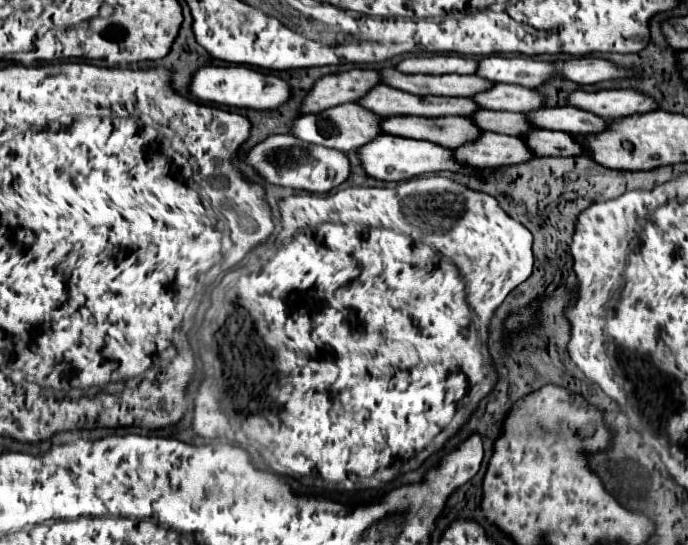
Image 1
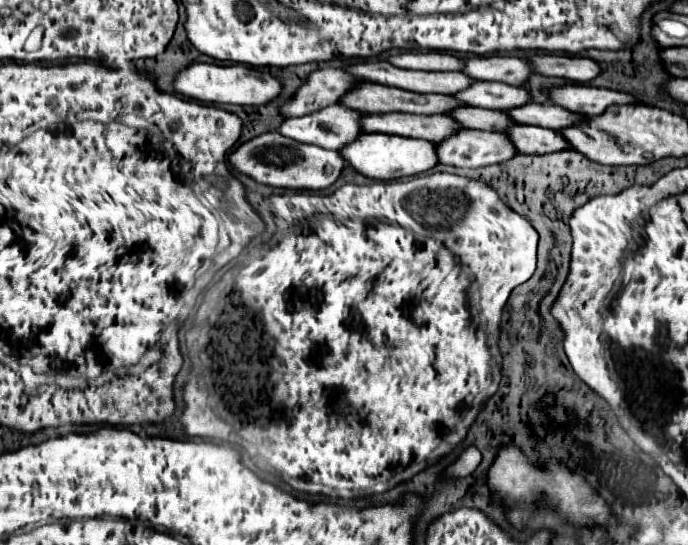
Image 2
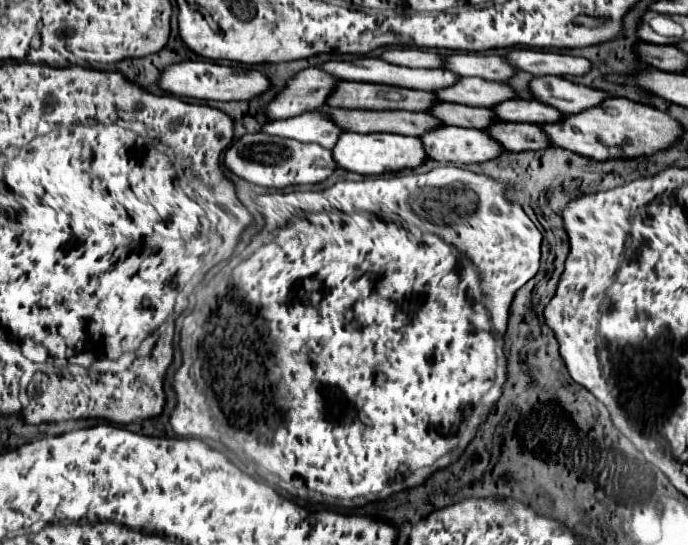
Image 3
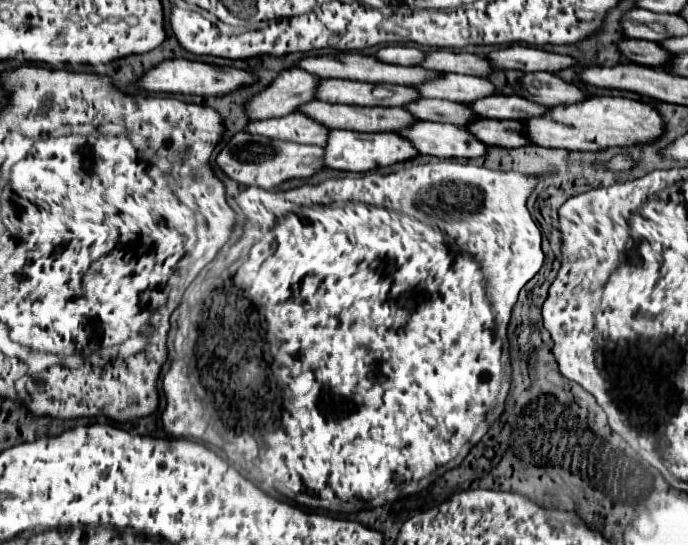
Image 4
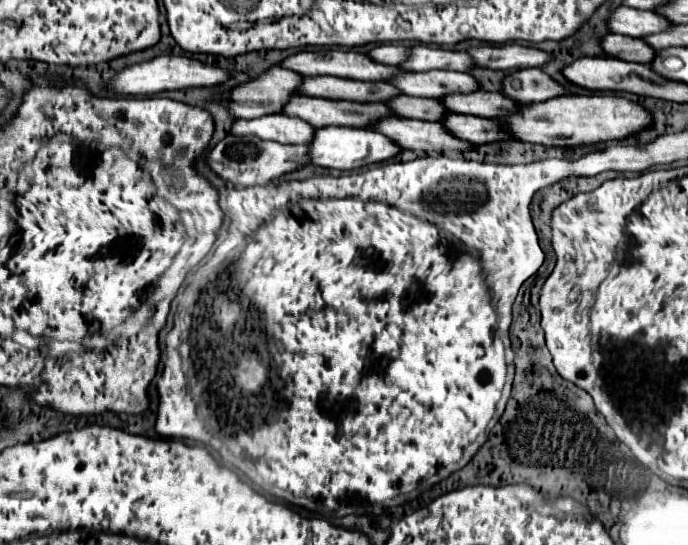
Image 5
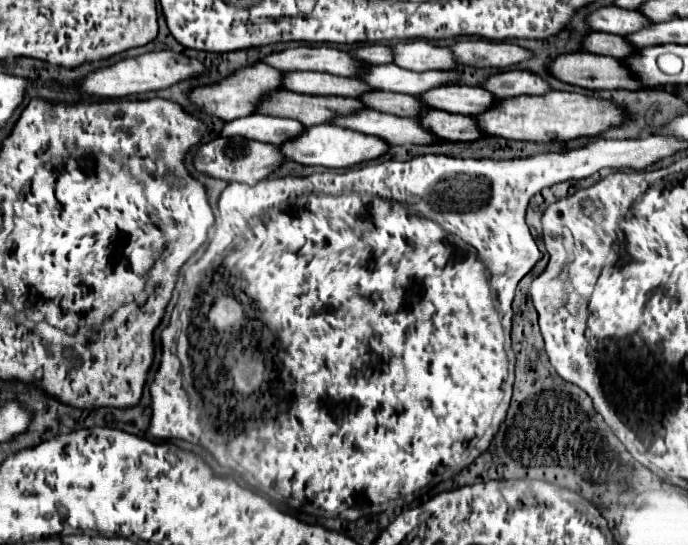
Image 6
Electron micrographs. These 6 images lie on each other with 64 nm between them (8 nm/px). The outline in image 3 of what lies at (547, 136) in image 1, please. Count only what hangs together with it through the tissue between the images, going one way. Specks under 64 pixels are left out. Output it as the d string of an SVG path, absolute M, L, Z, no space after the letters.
M494 122L484 130L492 140L500 142L504 150L522 152L522 150L540 150L548 148L544 132L536 124L516 124L516 122Z

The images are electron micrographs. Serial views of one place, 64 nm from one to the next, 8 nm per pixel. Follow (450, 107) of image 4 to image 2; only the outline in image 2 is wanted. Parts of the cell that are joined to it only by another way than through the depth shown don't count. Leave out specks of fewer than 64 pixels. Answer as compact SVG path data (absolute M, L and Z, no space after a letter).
M460 106L448 112L448 116L464 128L492 130L492 132L504 132L508 126L514 124L500 110L486 110L486 108L476 108L476 106Z

